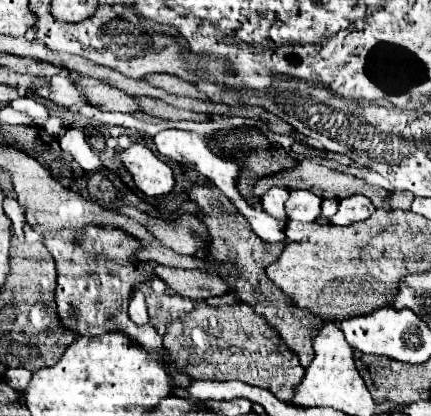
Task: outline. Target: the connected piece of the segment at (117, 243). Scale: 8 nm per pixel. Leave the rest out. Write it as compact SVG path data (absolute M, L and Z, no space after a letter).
M85 226L83 230L59 230L59 232L45 232L43 244L51 252L55 266L57 266L57 288L55 288L55 300L57 300L57 314L65 328L75 330L81 336L99 336L109 330L121 330L133 340L137 340L141 346L147 346L149 350L157 350L163 358L163 366L169 370L169 374L175 378L177 386L187 386L191 378L177 372L177 368L171 364L167 366L167 350L161 344L161 336L155 334L151 326L135 326L127 316L127 306L131 300L131 294L135 288L145 282L153 280L155 272L153 266L147 270L143 262L137 258L141 246L141 240L127 234L119 228L107 228L107 226Z

